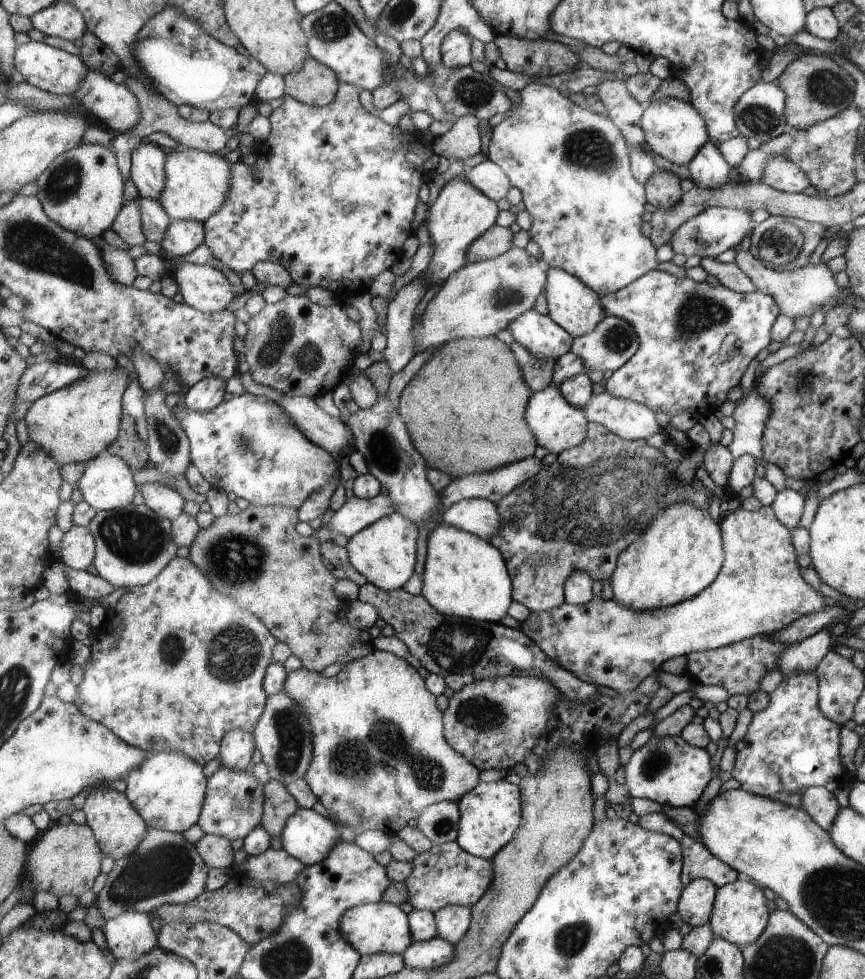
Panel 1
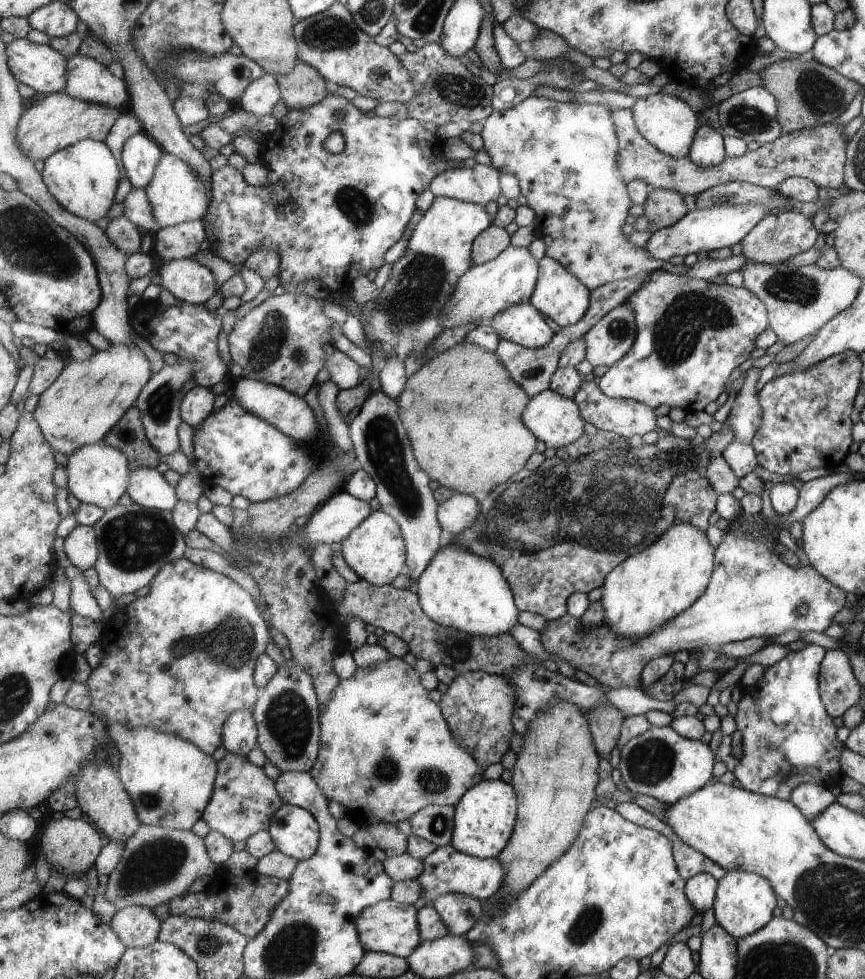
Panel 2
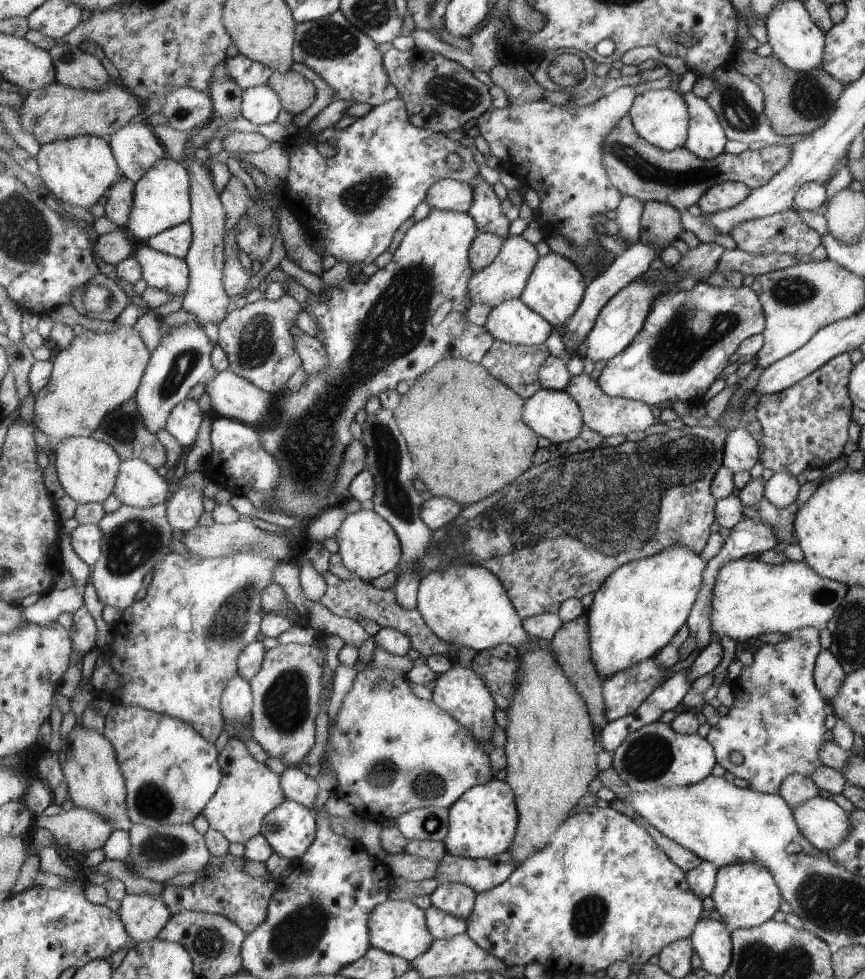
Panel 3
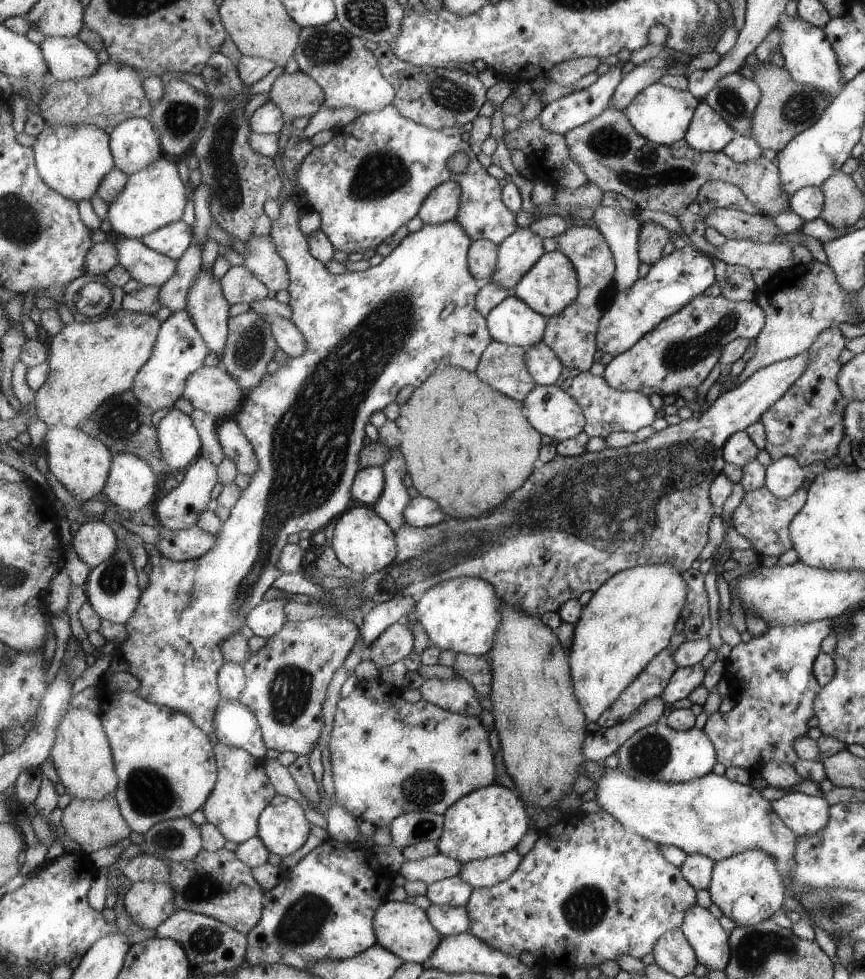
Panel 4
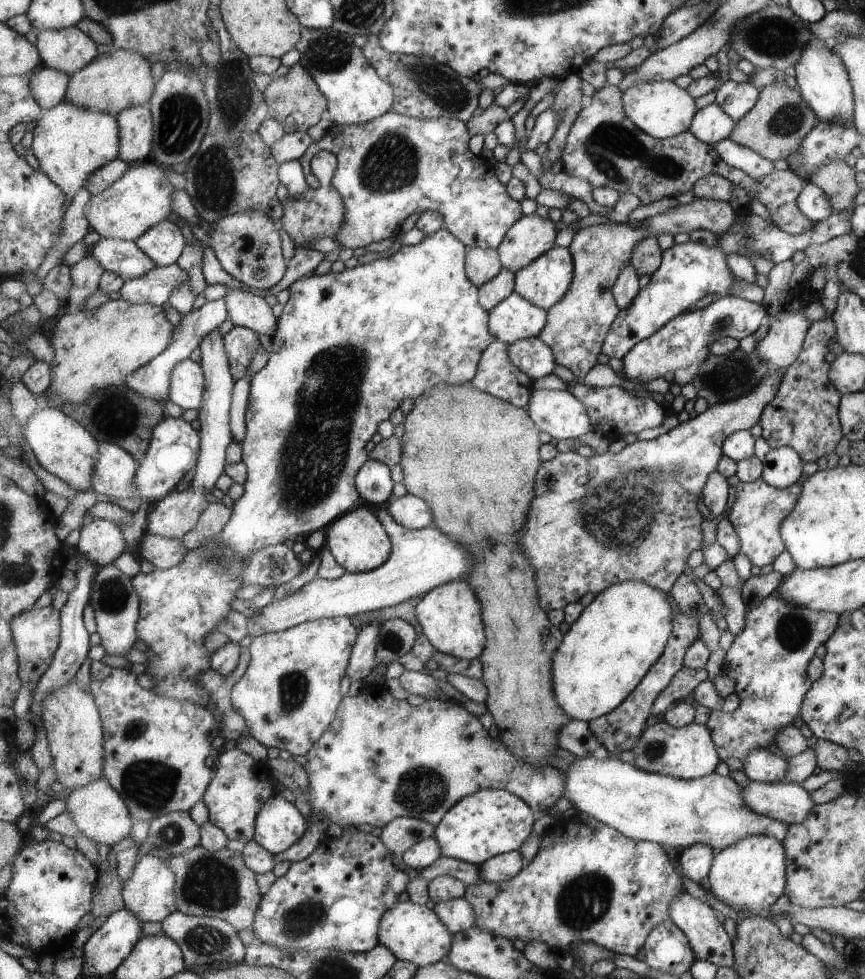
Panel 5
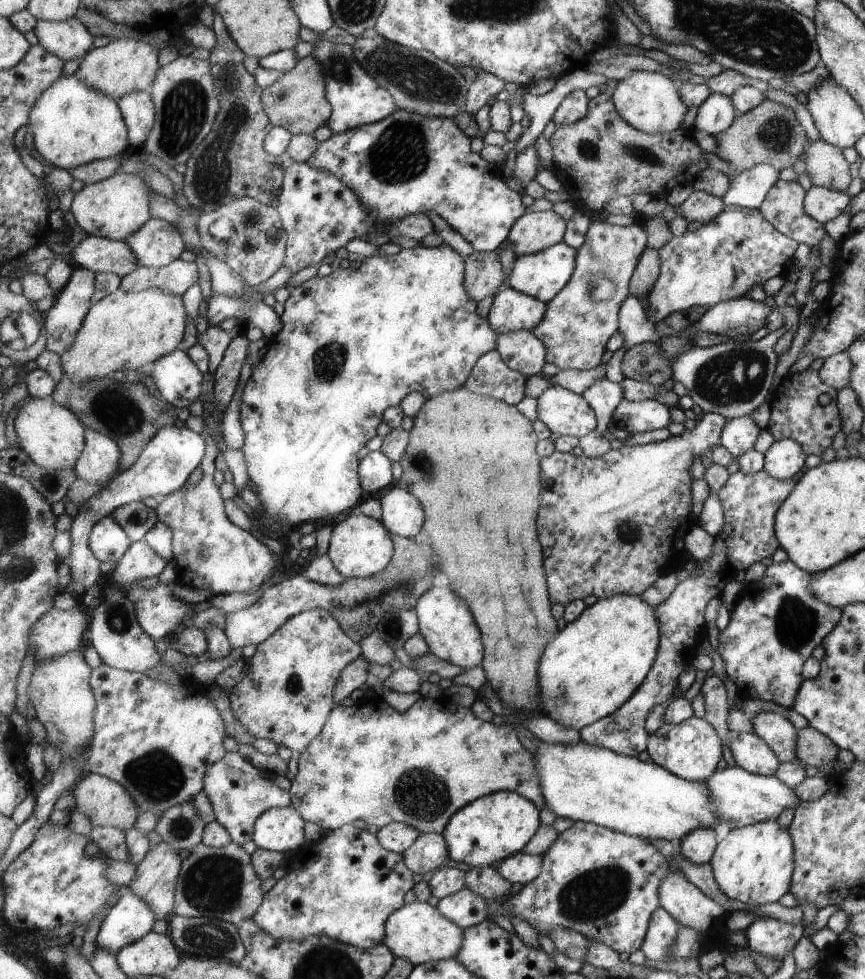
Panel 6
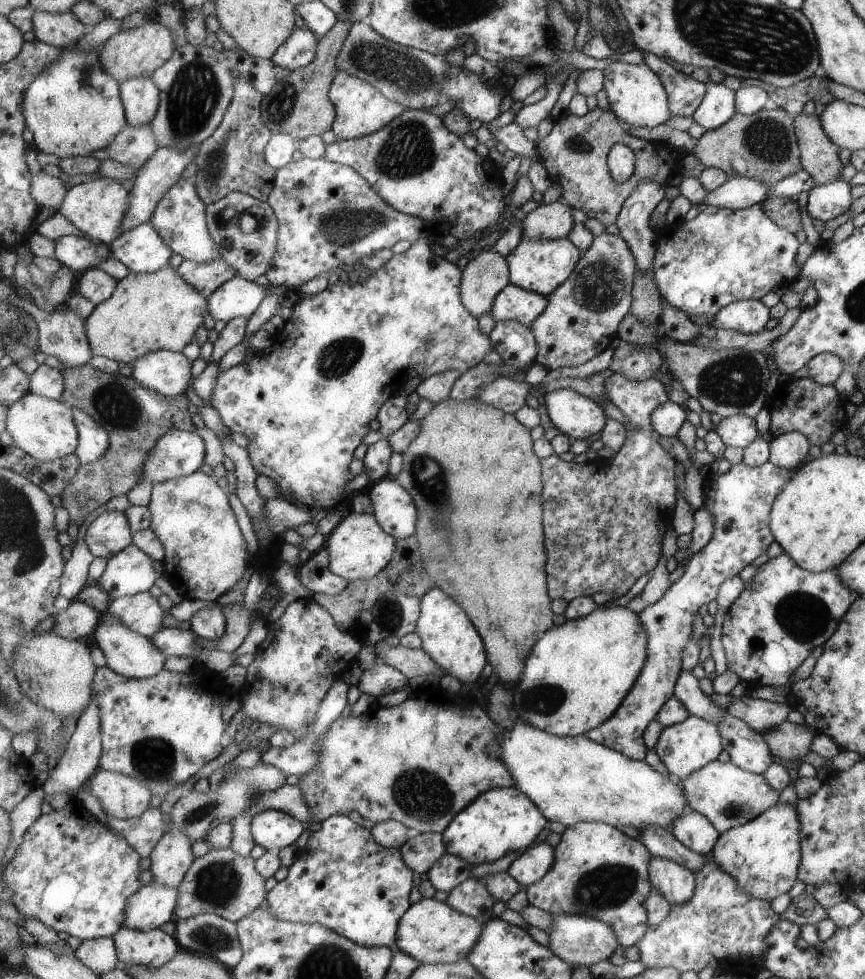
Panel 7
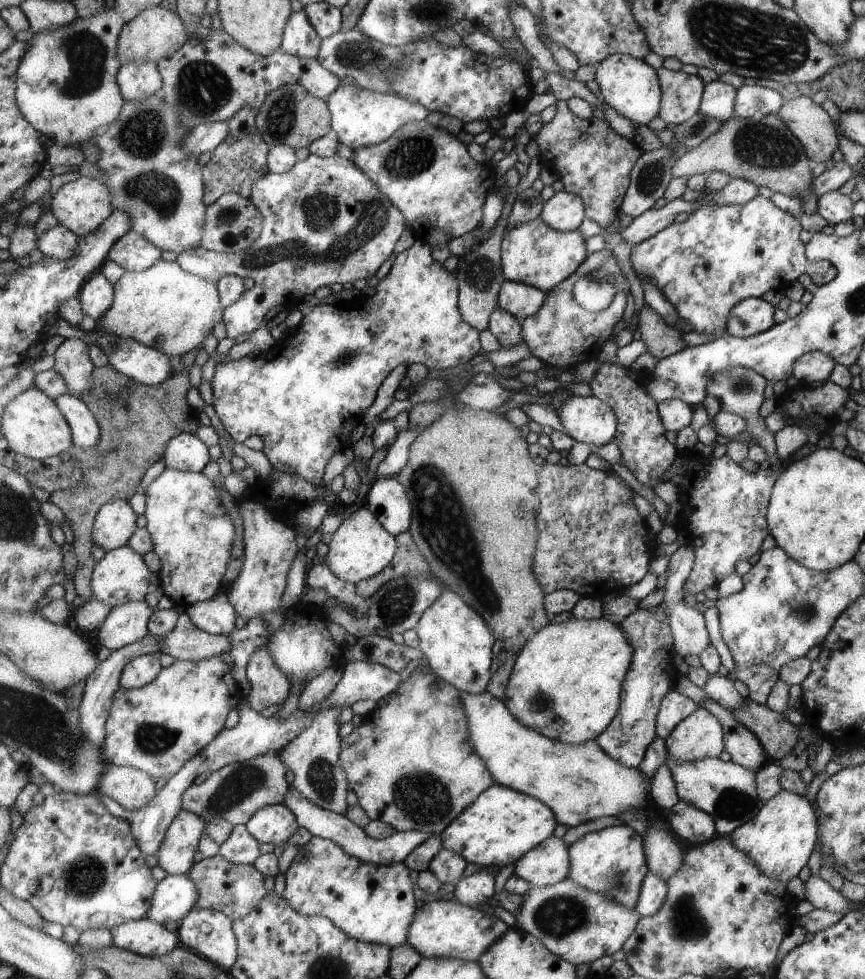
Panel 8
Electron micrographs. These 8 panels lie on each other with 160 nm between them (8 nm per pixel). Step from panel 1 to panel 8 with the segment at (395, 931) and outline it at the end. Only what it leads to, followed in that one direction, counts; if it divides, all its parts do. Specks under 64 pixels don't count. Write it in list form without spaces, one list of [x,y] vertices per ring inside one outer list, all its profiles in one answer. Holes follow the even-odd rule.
[[[448,897],[445,899],[426,898],[414,916],[410,926],[407,944],[416,948],[424,957],[452,958],[478,961],[485,951],[489,951],[511,927],[496,915],[487,914]]]

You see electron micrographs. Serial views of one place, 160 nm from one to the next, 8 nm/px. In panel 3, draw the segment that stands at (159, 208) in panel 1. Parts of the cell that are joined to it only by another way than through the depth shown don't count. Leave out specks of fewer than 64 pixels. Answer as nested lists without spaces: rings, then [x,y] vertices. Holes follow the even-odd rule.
[[[123,178],[107,194],[106,214],[121,227],[126,227],[134,209],[136,183]]]

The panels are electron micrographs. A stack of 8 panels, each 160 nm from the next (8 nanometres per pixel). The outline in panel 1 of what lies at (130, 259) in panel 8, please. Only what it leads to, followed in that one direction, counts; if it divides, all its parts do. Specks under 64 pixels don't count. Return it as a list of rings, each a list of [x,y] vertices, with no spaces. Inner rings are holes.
[[[174,220],[160,243],[164,256],[185,256],[206,239],[206,225],[198,220]]]

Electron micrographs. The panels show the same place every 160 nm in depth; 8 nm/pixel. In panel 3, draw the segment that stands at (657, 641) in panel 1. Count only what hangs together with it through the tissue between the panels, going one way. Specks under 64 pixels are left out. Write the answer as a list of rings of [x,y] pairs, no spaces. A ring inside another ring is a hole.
[[[739,557],[729,560],[717,570],[709,601],[709,628],[719,639],[730,638],[736,643],[759,638],[768,632],[788,633],[803,627],[823,627],[832,618],[848,586],[832,581],[813,572],[805,561],[785,561],[781,564],[767,564],[759,560]]]

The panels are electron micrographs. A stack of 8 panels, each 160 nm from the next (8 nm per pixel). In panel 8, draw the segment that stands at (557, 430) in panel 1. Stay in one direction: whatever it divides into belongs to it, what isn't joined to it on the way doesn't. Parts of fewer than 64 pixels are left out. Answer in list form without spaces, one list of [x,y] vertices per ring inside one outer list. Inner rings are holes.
[[[594,394],[590,397],[571,395],[557,415],[567,433],[577,441],[586,442],[591,448],[615,438],[617,413]]]

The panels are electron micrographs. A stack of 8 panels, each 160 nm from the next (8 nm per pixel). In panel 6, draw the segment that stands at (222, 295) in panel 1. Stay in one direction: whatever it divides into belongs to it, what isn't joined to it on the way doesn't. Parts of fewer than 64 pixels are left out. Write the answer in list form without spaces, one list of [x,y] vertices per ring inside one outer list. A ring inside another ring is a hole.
[[[87,235],[71,255],[75,266],[96,273],[115,273],[124,277],[139,267],[130,244],[97,235]]]

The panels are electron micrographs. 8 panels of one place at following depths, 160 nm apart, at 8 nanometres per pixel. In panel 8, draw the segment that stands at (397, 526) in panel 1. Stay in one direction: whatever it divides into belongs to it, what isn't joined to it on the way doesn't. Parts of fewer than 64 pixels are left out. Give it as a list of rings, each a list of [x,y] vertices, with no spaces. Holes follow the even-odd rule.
[[[362,505],[347,519],[341,522],[332,534],[329,551],[325,562],[335,573],[335,576],[350,583],[358,583],[373,578],[384,568],[387,568],[398,551],[398,540],[378,519],[376,514],[366,505]]]

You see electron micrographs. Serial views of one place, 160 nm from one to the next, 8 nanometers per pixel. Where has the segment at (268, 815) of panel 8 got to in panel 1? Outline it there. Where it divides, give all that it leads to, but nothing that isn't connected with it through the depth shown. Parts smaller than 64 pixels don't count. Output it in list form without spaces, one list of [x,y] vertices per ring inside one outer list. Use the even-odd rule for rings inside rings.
[[[299,807],[287,821],[281,845],[306,865],[321,862],[340,840],[340,830],[330,817]]]

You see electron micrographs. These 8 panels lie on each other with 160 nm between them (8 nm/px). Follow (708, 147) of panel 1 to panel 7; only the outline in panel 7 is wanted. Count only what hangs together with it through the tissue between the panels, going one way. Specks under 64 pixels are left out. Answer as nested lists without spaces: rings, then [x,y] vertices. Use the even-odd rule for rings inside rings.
[[[710,80],[705,85],[703,102],[692,115],[699,125],[710,131],[721,127],[736,112],[734,90],[722,83],[712,83]]]

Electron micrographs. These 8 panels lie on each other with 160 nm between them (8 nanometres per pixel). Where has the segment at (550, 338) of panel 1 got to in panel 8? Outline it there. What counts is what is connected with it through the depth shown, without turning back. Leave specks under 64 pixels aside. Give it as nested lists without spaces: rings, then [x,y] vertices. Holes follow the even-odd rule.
[[[507,279],[502,286],[498,304],[521,320],[537,314],[546,303],[547,292],[540,288]]]

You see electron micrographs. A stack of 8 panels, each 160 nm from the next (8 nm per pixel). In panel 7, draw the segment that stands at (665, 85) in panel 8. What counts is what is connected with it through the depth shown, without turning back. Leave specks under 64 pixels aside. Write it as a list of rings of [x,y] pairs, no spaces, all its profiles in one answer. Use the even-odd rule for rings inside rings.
[[[643,52],[645,63],[662,77],[666,85],[671,112],[675,116],[690,117],[701,106],[706,85],[679,71],[674,64],[667,64],[659,55]]]

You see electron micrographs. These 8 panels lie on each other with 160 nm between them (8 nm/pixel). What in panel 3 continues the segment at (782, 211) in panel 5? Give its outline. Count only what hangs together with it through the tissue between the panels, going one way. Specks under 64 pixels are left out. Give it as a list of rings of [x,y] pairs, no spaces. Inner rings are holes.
[[[627,113],[621,122],[607,135],[603,145],[603,162],[612,183],[624,196],[636,196],[641,200],[661,201],[684,211],[697,204],[711,185],[723,181],[739,181],[750,189],[756,189],[773,179],[790,159],[790,148],[784,145],[763,145],[760,149],[745,149],[732,155],[725,150],[709,160],[699,158],[695,153],[681,147],[666,151],[645,140]]]

